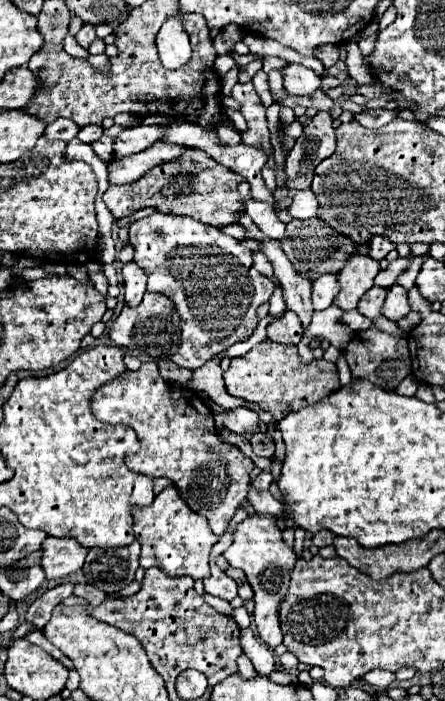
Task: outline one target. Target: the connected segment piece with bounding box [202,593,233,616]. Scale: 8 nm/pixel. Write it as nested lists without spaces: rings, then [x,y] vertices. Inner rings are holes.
[[[205,593],[202,597],[204,601],[208,605],[212,606],[216,611],[228,616],[231,615],[233,608],[228,601],[225,601],[219,597],[214,597],[208,593]]]

